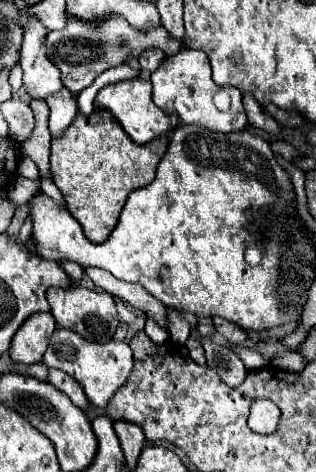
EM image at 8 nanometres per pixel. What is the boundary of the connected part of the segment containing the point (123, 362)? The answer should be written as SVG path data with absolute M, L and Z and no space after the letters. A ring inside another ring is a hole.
M55 329L49 349L43 357L47 367L57 367L69 373L85 391L87 399L95 405L105 409L113 393L125 383L131 373L131 349L125 341L107 341L107 343L91 343L81 335L73 333L71 329Z

